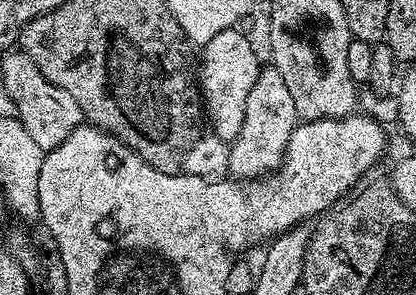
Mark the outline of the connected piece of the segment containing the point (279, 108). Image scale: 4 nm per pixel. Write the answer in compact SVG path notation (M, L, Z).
M274 65L260 70L249 97L245 97L245 119L241 121L241 131L230 144L229 172L239 181L258 181L278 169L283 162L283 154L289 145L289 137L297 126L299 114L293 105L293 96L285 85L285 77Z

